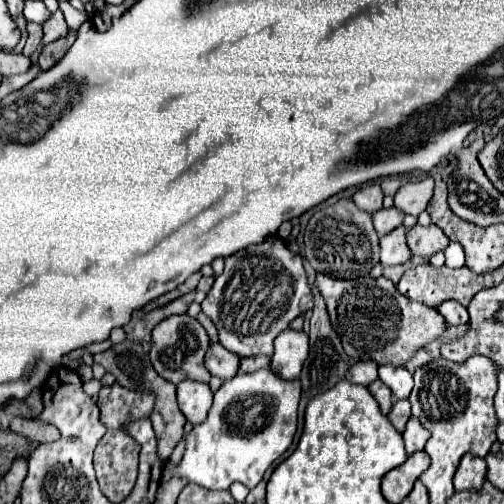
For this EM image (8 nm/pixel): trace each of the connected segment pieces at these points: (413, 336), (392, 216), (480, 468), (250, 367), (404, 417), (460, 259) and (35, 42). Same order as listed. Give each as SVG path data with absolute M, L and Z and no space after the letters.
M318 273L316 287L326 299L332 327L336 329L344 351L354 359L372 359L378 365L390 363L400 367L446 329L446 321L442 321L442 315L436 309L406 299L398 293L396 285L384 277L342 281Z
M390 207L390 209L380 209L376 213L372 213L372 221L374 221L374 229L376 233L382 237L390 231L394 231L398 225L402 225L402 219L404 219L404 213L398 211L396 207Z
M466 453L458 465L458 471L454 475L454 489L466 491L466 489L480 489L486 481L486 463L482 457L474 457Z
M258 355L258 357L244 357L240 361L240 371L242 373L252 373L252 371L258 371L258 369L264 369L270 365L270 357L266 355Z
M396 401L392 411L388 413L388 419L402 433L406 423L408 423L408 419L410 419L410 401Z
M450 243L444 251L446 255L446 267L450 269L456 269L456 267L462 267L464 265L464 249L460 243Z
M28 21L28 23L26 23L26 31L28 31L28 41L26 41L26 47L24 47L24 55L30 57L30 55L34 53L34 49L36 49L36 47L40 45L40 41L42 41L42 25Z

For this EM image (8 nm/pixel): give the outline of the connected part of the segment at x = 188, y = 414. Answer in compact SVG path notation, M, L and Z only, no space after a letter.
M182 381L176 391L178 407L184 413L184 417L196 425L202 423L208 415L208 409L212 405L212 389L208 383L200 381Z

